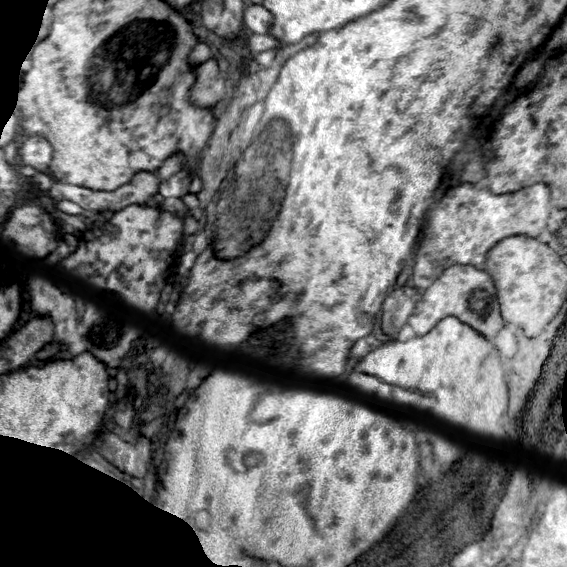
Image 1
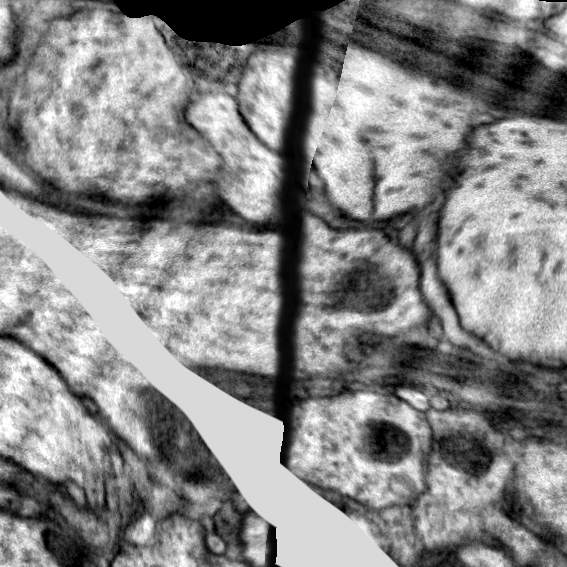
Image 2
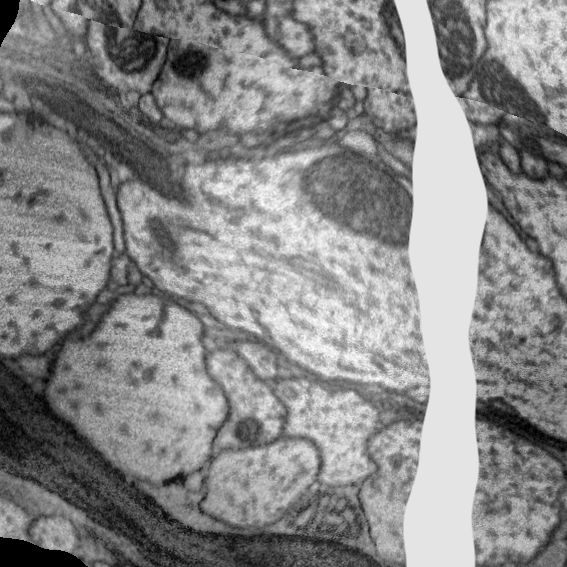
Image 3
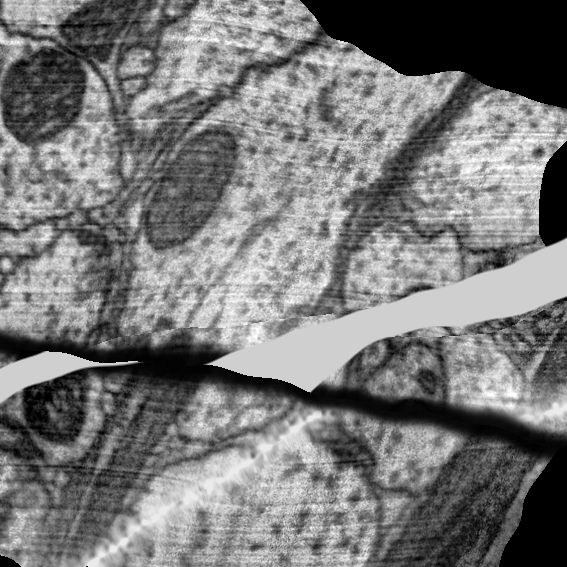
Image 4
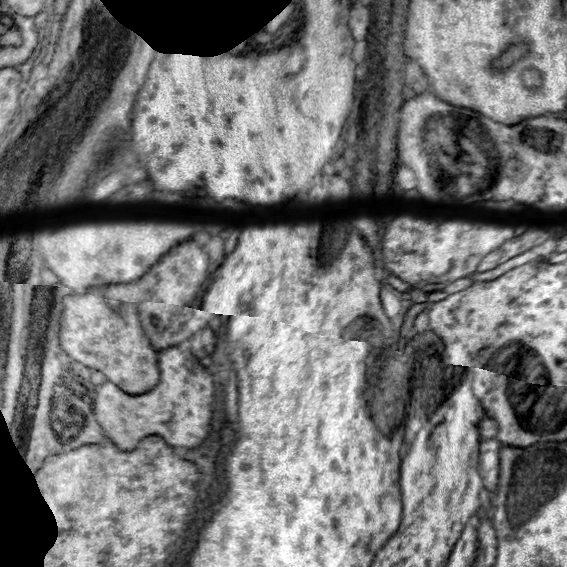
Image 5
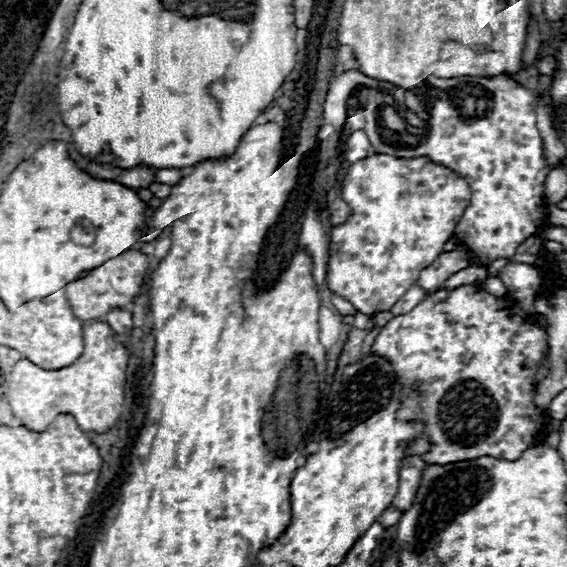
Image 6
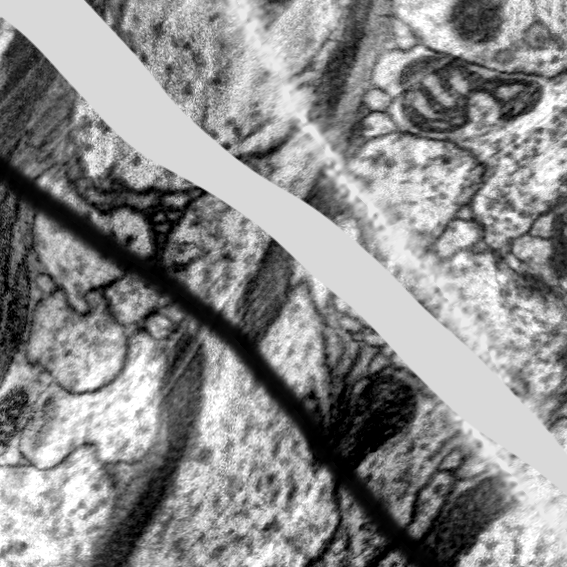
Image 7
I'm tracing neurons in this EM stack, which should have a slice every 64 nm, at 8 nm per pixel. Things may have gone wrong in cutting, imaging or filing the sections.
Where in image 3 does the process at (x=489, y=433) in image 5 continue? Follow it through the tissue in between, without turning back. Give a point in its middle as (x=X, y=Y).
(x=509, y=155)

